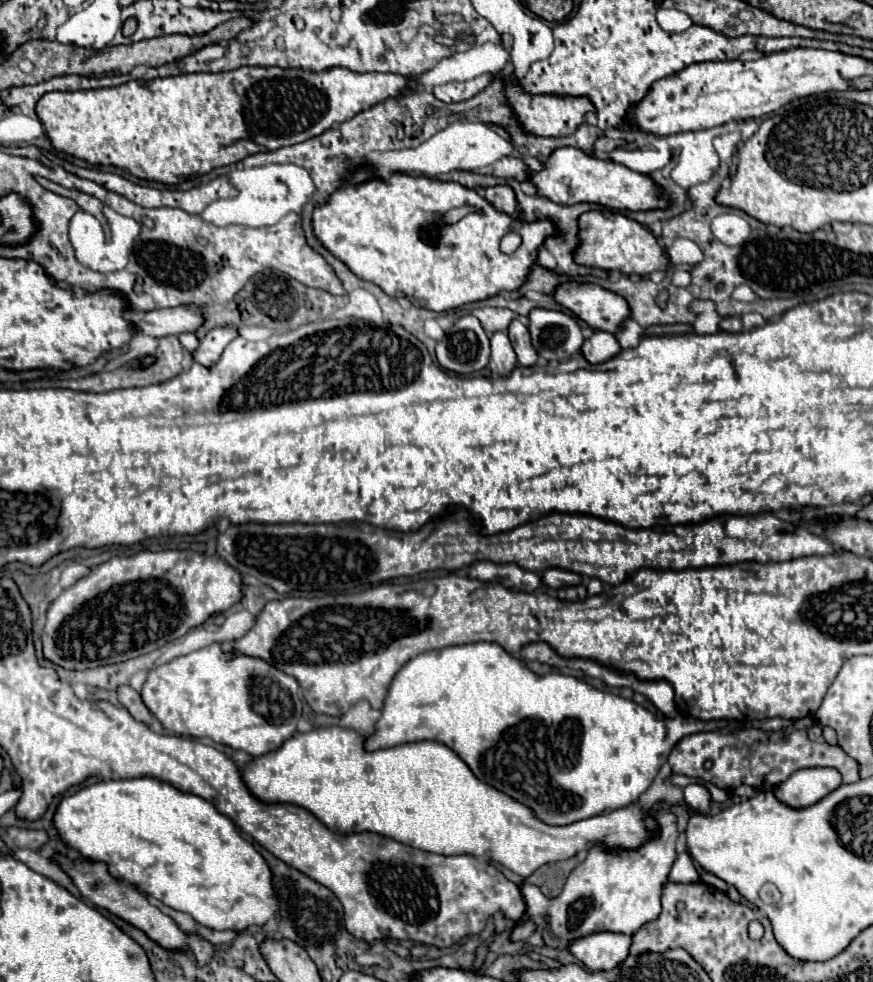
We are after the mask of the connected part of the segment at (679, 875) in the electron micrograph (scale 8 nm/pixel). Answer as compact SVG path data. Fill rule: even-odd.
M684 848L684 852L678 856L678 860L674 862L672 870L670 870L670 880L672 882L696 882L700 878L696 866L694 866L694 860L688 856L688 850Z

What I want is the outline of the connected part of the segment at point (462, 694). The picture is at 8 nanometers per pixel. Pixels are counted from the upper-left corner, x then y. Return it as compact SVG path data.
M476 642L422 652L404 664L390 684L382 716L376 732L366 740L366 750L422 740L442 742L468 764L478 780L528 806L544 824L566 826L604 810L628 806L646 792L678 740L670 736L668 724L686 724L686 734L710 730L708 722L692 716L676 716L664 722L634 700L602 692L574 676L558 672L538 676L500 644Z

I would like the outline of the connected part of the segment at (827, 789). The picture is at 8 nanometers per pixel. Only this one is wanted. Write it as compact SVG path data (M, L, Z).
M802 768L778 784L774 794L792 808L806 808L828 796L840 784L842 776L836 772L836 768Z

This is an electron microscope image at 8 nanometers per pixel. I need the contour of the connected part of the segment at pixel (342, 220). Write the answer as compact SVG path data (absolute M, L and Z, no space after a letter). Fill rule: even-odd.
M400 172L392 174L388 180L374 178L356 186L340 186L322 206L314 208L312 230L322 242L322 246L328 248L328 252L332 252L332 256L336 256L338 260L344 260L344 264L348 264L348 268L352 268L356 276L378 284L384 292L388 292L388 296L406 296L416 306L434 312L446 312L468 302L484 300L498 294L500 290L512 292L520 288L526 282L530 266L536 262L536 252L542 246L544 238L556 234L552 222L538 220L530 224L522 218L502 214L492 204L488 204L476 190L470 190L462 184L440 182L436 178L426 176L408 176ZM466 204L480 208L484 216L476 216L476 212L470 212L468 216L464 216L464 220L458 220L456 224L438 224L448 210ZM508 232L518 232L522 236L522 244L514 254L504 256L498 244Z

